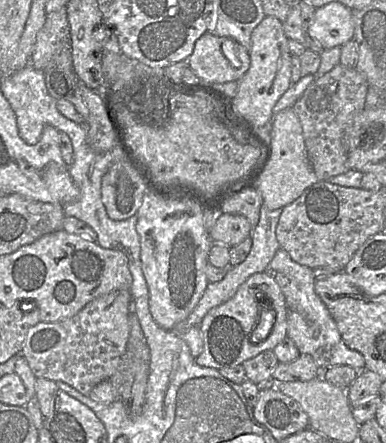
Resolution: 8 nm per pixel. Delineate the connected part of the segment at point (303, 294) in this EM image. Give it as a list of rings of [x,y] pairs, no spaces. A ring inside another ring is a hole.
[[[280,248],[267,266],[266,272],[276,280],[284,294],[288,311],[288,337],[301,354],[312,356],[321,372],[341,365],[358,371],[366,370],[363,355],[345,344],[327,306],[315,292],[313,269],[296,263],[287,251]]]

